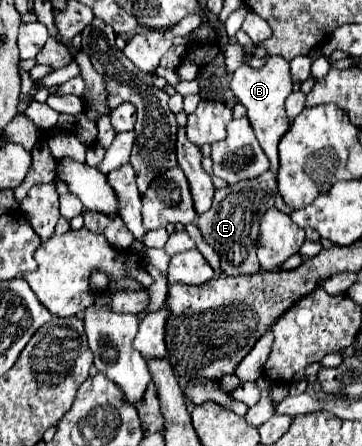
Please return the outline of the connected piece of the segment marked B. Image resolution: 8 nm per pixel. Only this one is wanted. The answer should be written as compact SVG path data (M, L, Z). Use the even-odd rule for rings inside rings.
M275 55L267 57L267 63L261 69L253 69L249 65L239 67L231 79L231 91L237 97L237 101L247 109L247 117L253 125L257 141L261 143L265 155L271 161L273 173L277 173L277 169L279 169L277 145L289 129L289 119L285 113L285 99L291 93L291 89L293 89L293 83L291 83L291 75L289 75L289 63L283 57L275 57Z

